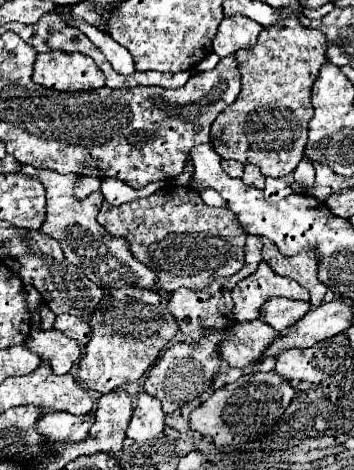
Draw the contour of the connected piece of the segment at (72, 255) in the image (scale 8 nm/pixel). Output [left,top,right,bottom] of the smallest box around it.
[23,166,157,290]

